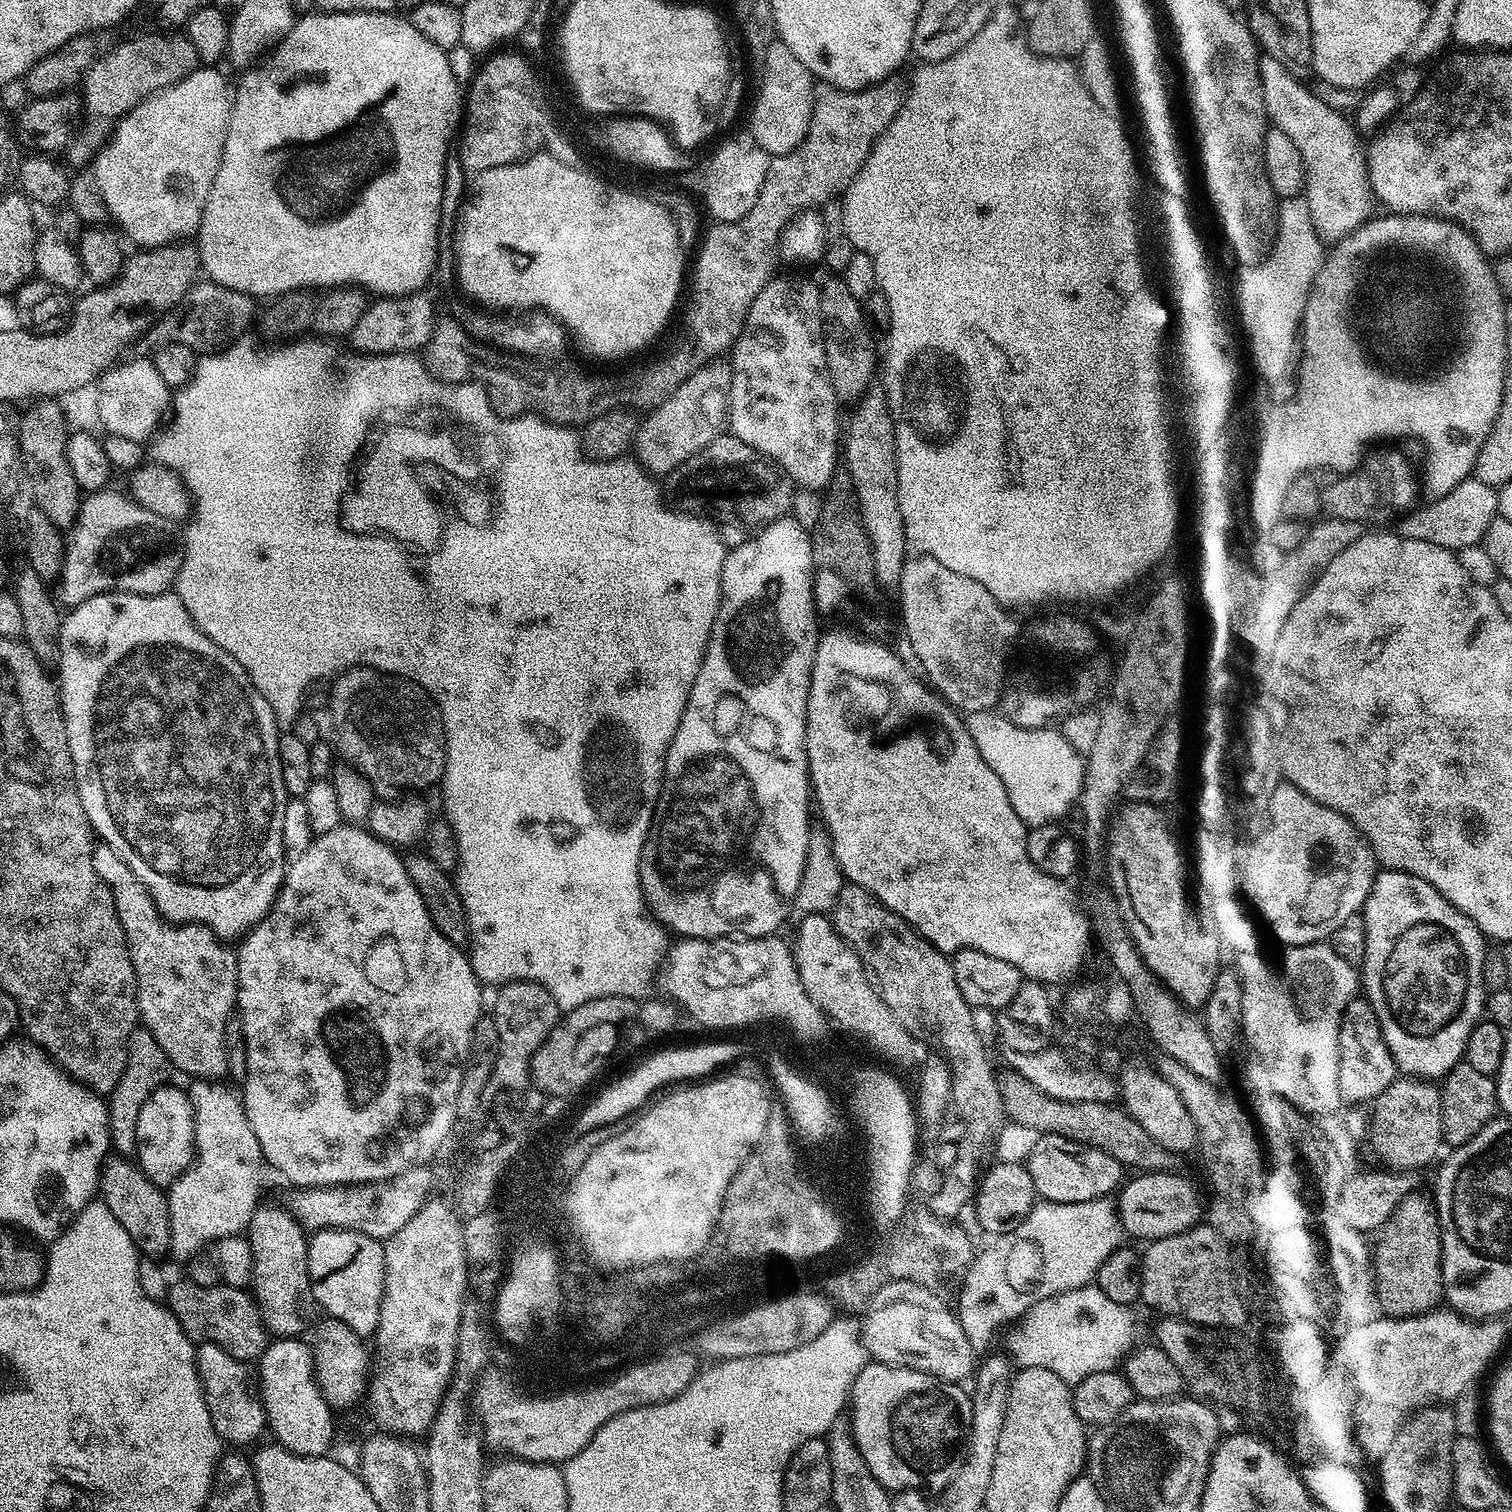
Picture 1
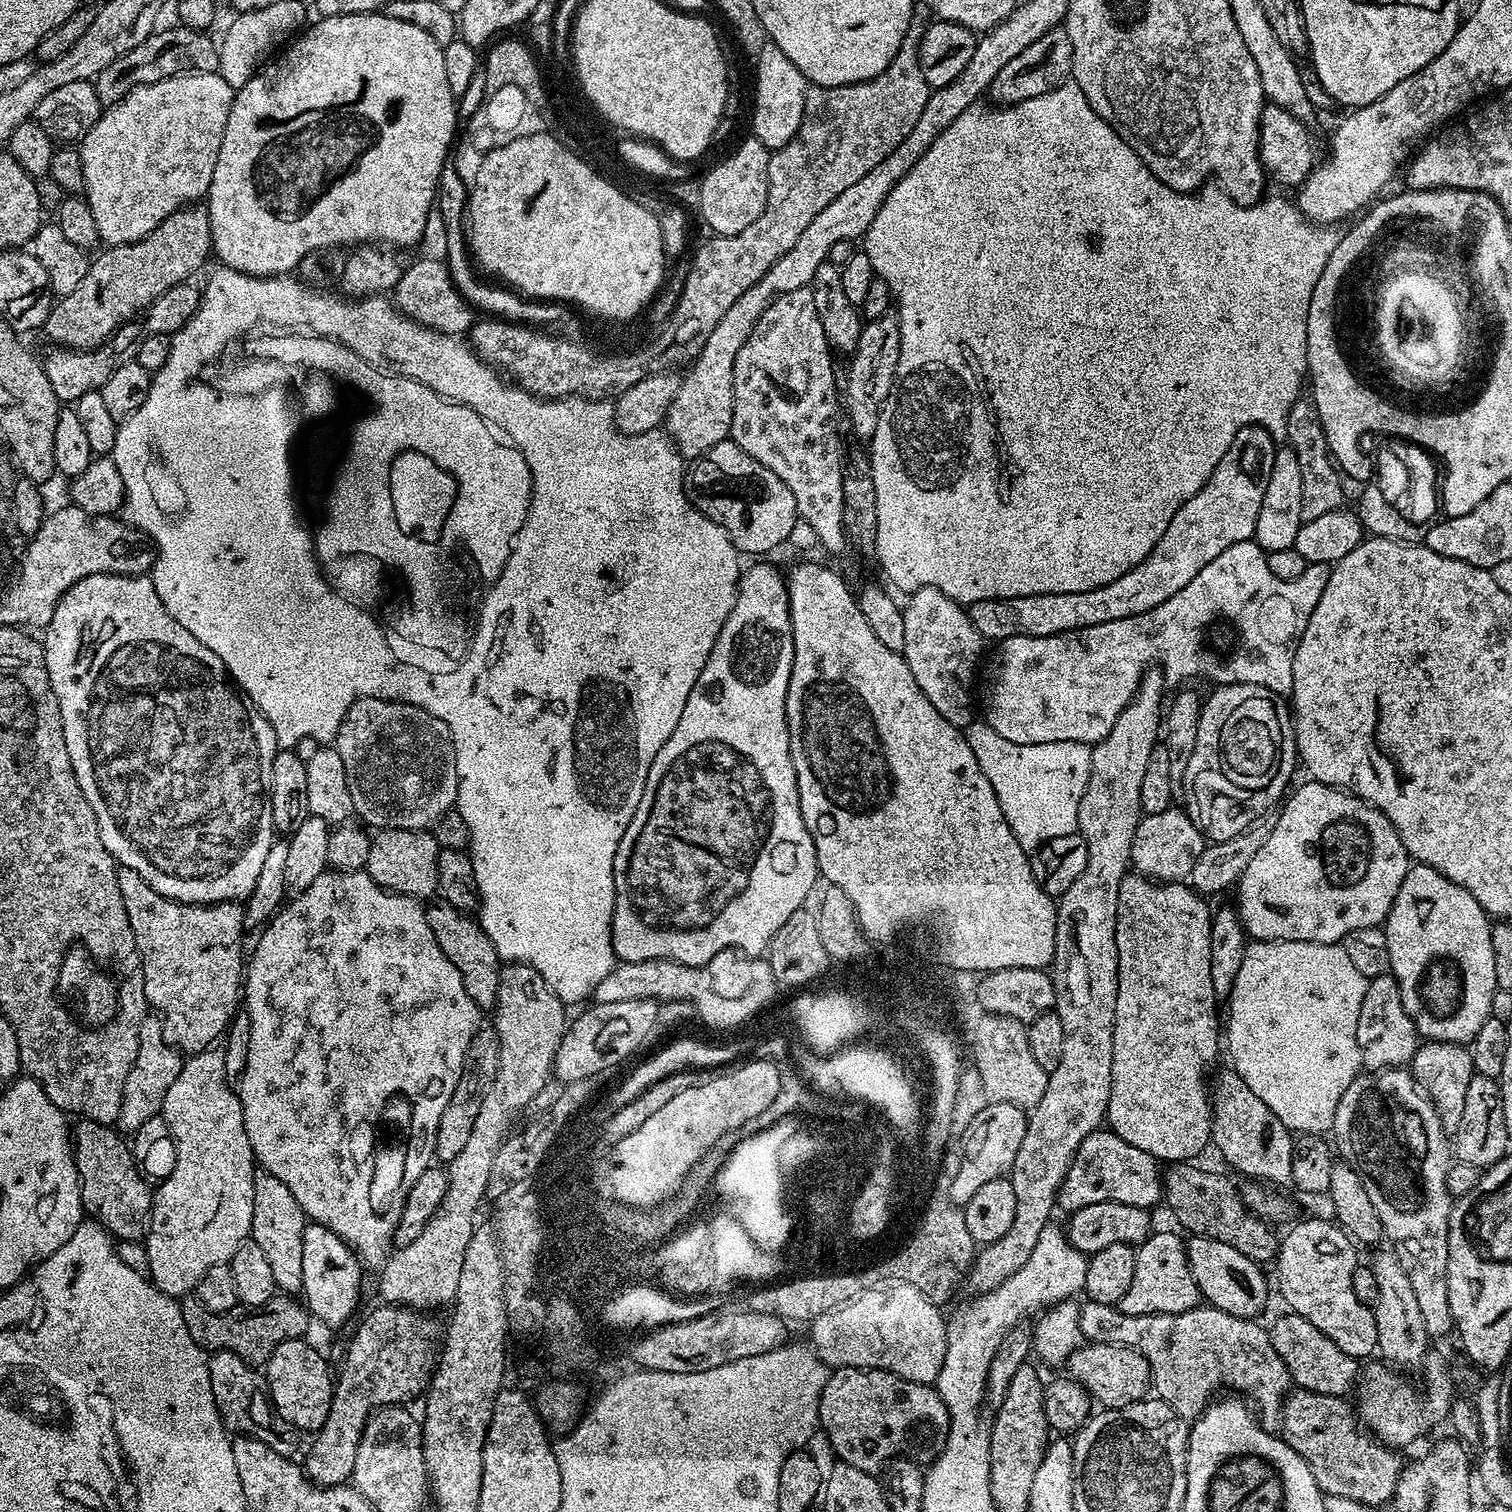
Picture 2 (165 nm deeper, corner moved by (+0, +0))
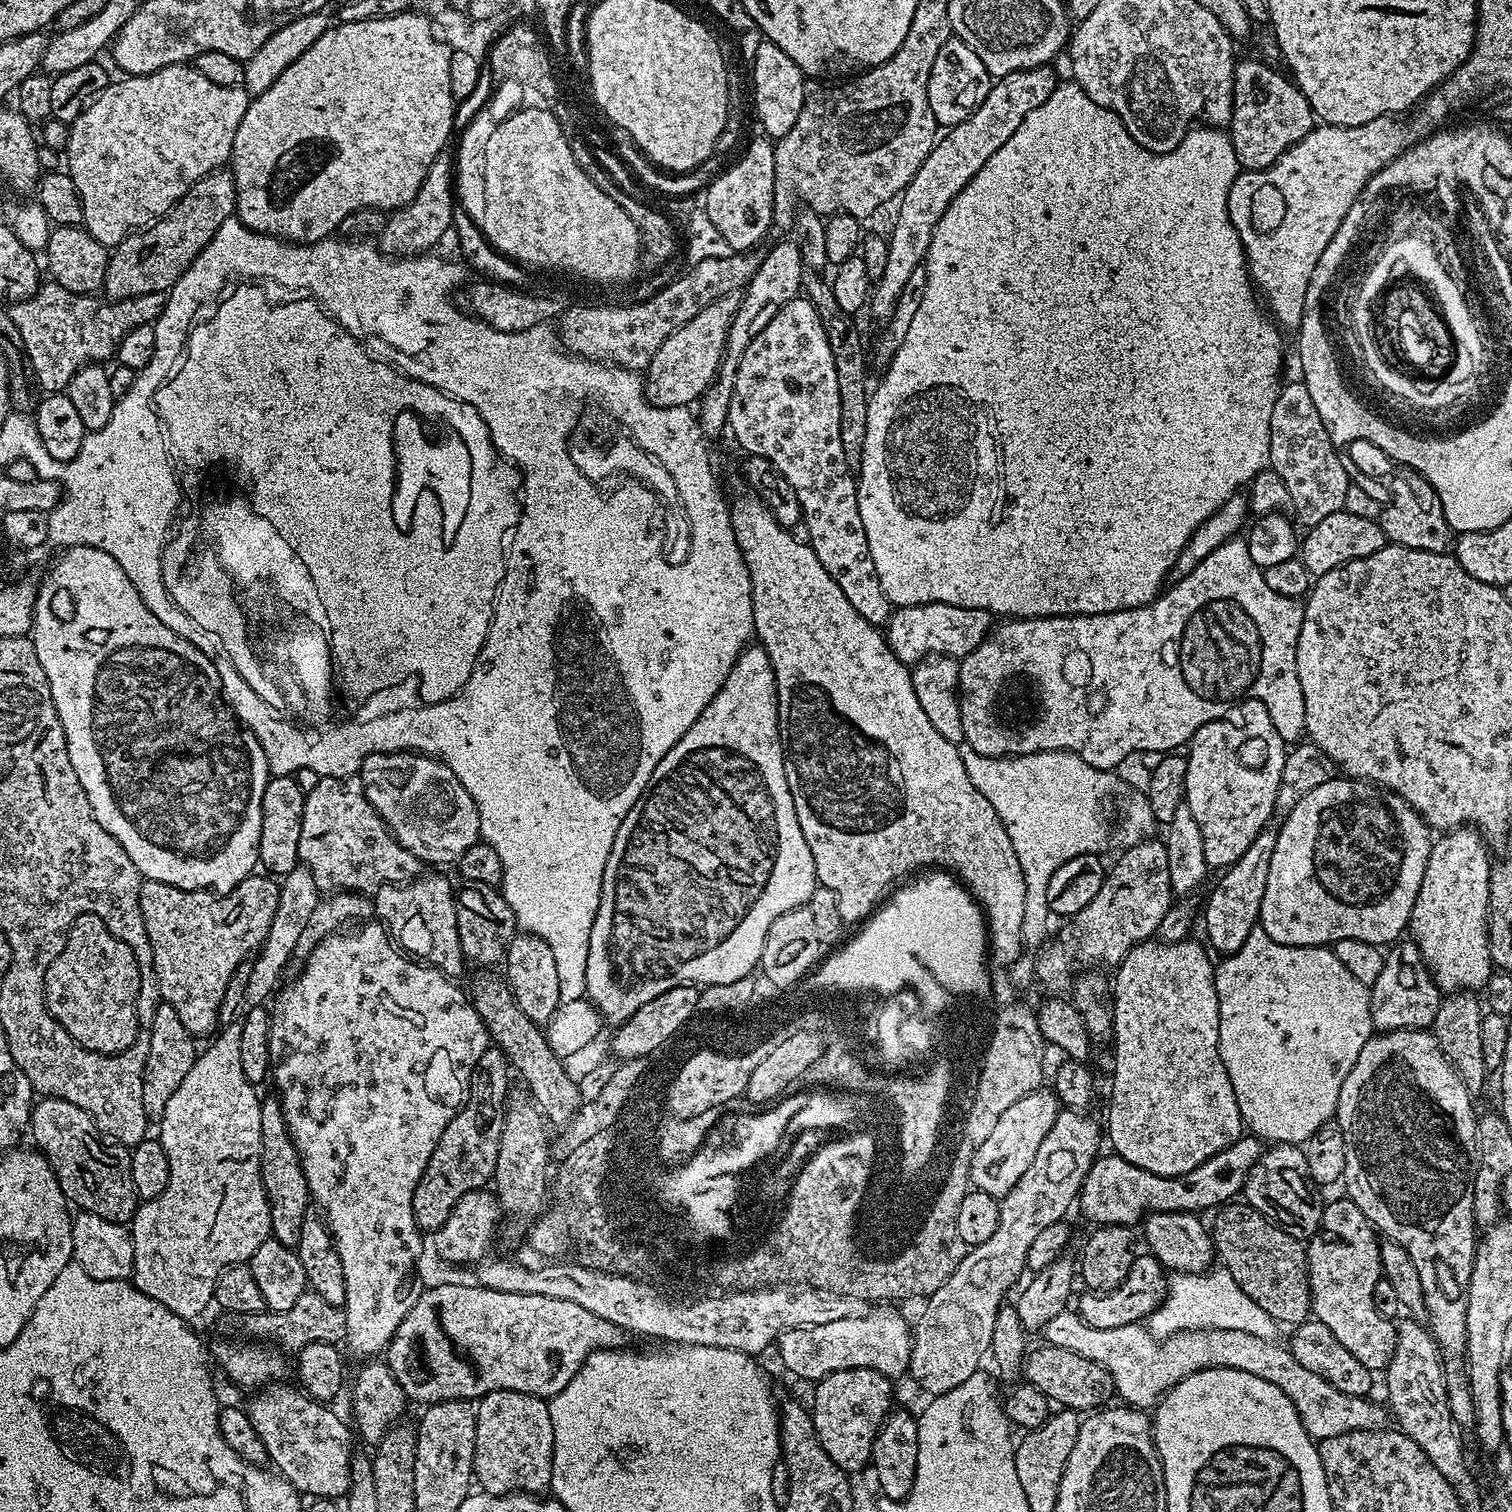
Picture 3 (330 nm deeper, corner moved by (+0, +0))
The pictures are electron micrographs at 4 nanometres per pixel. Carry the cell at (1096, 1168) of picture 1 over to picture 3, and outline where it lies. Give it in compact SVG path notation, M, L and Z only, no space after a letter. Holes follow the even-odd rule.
M1251 1134L1241 1135L1240 1139L1233 1142L1226 1150L1206 1158L1206 1162L1202 1162L1202 1166L1190 1170L1185 1176L1150 1174L1150 1170L1142 1170L1138 1166L1126 1162L1121 1156L1101 1154L1096 1157L1096 1161L1090 1166L1084 1184L1080 1187L1078 1208L1081 1208L1084 1211L1085 1218L1093 1220L1093 1225L1096 1226L1105 1224L1136 1226L1150 1212L1195 1212L1204 1214L1207 1208L1219 1209L1227 1202L1235 1201L1243 1193L1244 1184L1248 1180L1250 1170L1260 1161L1262 1155L1260 1144L1261 1141Z

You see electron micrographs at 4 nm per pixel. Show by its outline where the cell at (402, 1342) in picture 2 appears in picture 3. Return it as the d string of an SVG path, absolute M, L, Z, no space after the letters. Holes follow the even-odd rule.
M469 1282L469 1284L436 1284L433 1288L427 1289L425 1287L421 1291L420 1297L414 1302L410 1314L406 1314L406 1318L402 1318L402 1322L396 1330L396 1335L393 1336L386 1349L386 1363L394 1374L394 1378L402 1386L405 1397L409 1401L417 1400L420 1406L437 1404L440 1400L476 1402L486 1394L501 1392L502 1390L551 1398L557 1396L568 1385L570 1378L574 1378L574 1374L578 1374L578 1370L586 1362L586 1358L591 1352L619 1349L623 1345L620 1343L623 1342L624 1338L626 1338L625 1333L618 1326L614 1326L614 1322L608 1322L606 1318L598 1318L598 1314L590 1314L590 1310L578 1306L578 1302L566 1302L566 1298L546 1298L546 1294L510 1294L502 1290L482 1288L475 1282Z

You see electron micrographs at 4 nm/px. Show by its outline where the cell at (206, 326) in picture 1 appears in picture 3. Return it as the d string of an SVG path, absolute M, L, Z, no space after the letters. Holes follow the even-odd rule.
M44 282L41 283L40 287L36 289L33 296L26 298L25 300L17 300L11 305L11 307L8 308L8 314L14 322L14 326L18 328L18 334L20 335L18 343L22 349L22 355L26 361L27 371L30 373L31 379L35 381L35 383L37 380L37 382L45 388L43 390L45 393L63 393L65 389L67 389L70 380L74 378L74 376L84 367L88 365L103 365L106 362L104 360L111 361L113 357L115 357L116 348L122 342L122 338L126 334L130 334L130 330L134 330L134 326L142 326L143 324L155 325L156 319L160 317L162 310L164 309L164 301L166 296L163 292L155 292L154 294L138 294L137 296L131 296L125 300L108 300L107 302L103 302L104 304L99 304L96 299L97 297L92 294L85 294L83 292L67 292L61 284L55 282Z

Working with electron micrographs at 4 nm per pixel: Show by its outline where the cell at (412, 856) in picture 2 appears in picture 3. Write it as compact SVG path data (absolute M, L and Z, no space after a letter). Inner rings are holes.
M421 874L403 884L383 884L374 893L374 916L409 957L436 968L445 976L460 978L463 974L466 961L460 948L454 884L452 888L446 877Z

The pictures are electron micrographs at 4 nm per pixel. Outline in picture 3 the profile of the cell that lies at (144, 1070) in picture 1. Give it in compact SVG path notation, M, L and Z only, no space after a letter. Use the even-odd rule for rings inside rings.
M163 1002L156 1005L152 1023L147 1031L150 1034L150 1054L146 1058L144 1067L142 1106L149 1118L159 1118L166 1110L166 1102L170 1102L174 1090L178 1090L182 1078L190 1074L190 1066L194 1066L198 1047L196 1048L197 1041L190 1034L190 1030L182 1026L182 1021L178 1019L174 1006Z

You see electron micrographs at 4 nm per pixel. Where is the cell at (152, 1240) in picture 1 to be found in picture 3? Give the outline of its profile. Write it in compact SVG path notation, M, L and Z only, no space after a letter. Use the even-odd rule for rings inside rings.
M45 1096L33 1103L31 1132L36 1139L35 1147L50 1162L69 1205L81 1212L98 1214L98 1218L106 1218L106 1222L127 1225L131 1221L136 1215L138 1197L129 1145L105 1136L90 1114L74 1106L74 1102L53 1096Z

